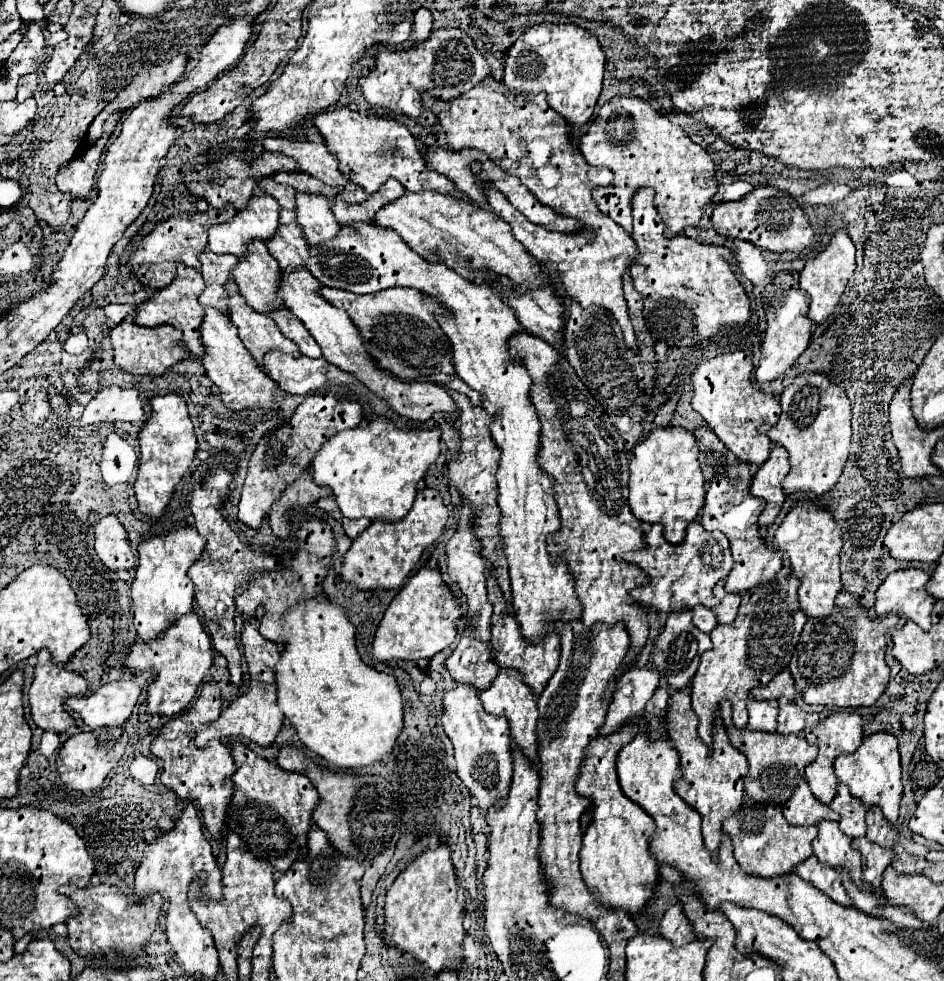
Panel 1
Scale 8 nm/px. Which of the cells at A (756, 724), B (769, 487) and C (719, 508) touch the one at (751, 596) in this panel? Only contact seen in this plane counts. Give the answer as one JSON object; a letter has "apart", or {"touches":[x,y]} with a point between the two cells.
{"A":{"touches":[746,712]},"B":"apart","C":{"touches":[757,585]}}

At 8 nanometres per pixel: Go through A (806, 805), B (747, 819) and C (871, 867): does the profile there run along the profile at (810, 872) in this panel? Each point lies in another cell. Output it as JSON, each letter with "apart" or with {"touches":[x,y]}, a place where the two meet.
{"A":"apart","B":{"touches":[802,861]},"C":"apart"}

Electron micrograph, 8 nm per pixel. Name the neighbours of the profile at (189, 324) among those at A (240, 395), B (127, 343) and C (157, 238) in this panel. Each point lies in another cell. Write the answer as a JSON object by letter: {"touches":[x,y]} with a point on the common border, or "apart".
{"A":{"touches":[200,335]},"B":{"touches":[162,324]},"C":{"touches":[171,281]}}

